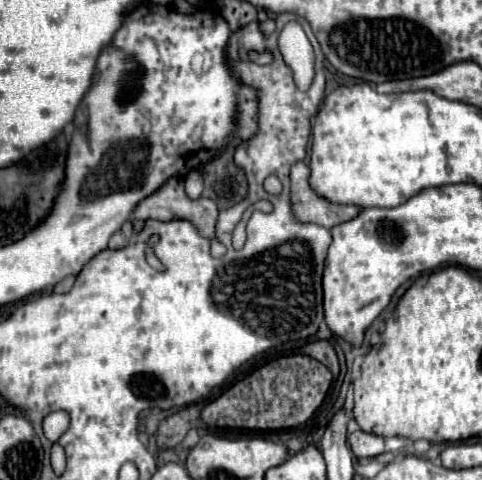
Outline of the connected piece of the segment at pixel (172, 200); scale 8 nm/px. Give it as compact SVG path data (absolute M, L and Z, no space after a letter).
M173 177L169 179L157 193L141 201L133 213L135 219L155 219L155 221L171 221L171 219L187 219L191 221L203 235L213 239L213 229L217 221L217 205L205 199L189 199L183 189L183 181Z

